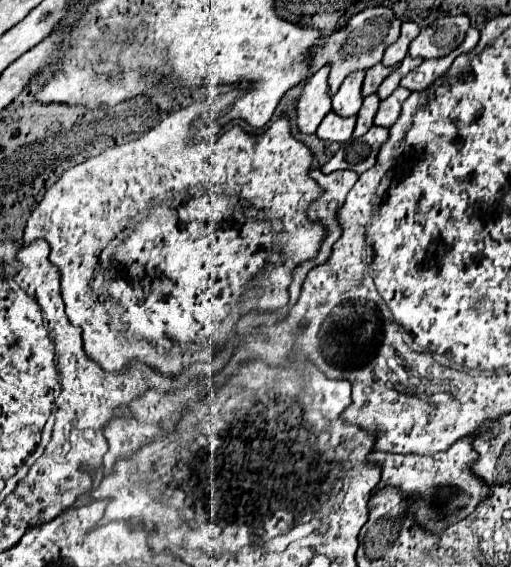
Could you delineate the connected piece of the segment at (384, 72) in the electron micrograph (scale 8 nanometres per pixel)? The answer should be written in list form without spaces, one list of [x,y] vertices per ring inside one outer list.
[[[375,64],[373,68],[369,68],[369,70],[367,70],[367,76],[365,76],[365,82],[363,82],[363,96],[375,94],[377,88],[381,86],[381,82],[383,82],[393,70],[397,70],[397,66],[387,68],[387,66],[383,66],[383,64]]]

